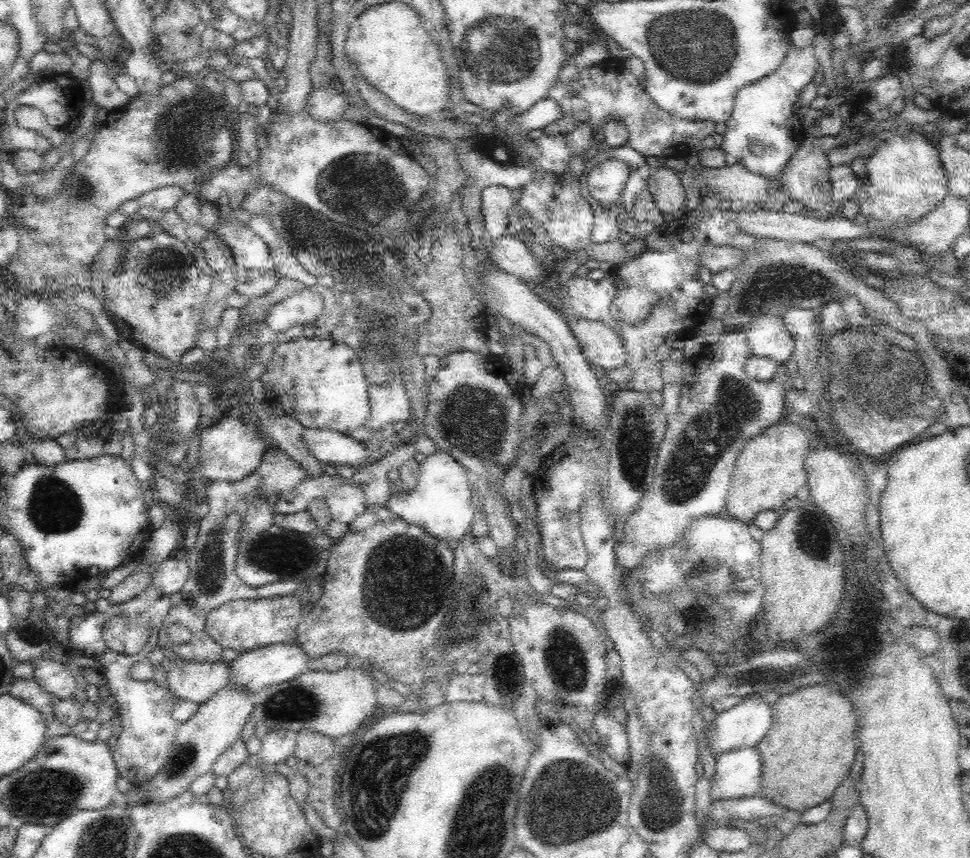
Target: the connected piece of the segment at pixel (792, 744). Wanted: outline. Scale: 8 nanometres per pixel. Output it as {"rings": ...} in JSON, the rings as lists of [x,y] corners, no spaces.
{"rings":[[[808,686],[782,696],[772,706],[772,724],[766,736],[755,746],[762,762],[760,792],[766,800],[798,814],[830,799],[840,782],[850,774],[858,742],[856,742],[857,716],[852,704],[830,690],[828,686]]]}

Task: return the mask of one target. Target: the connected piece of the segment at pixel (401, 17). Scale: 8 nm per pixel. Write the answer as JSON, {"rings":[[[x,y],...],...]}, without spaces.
{"rings":[[[389,1],[370,6],[349,25],[345,41],[345,54],[357,68],[360,76],[377,91],[385,94],[394,104],[413,115],[438,118],[441,110],[449,107],[449,76],[436,44],[424,28],[423,21],[408,4]]]}

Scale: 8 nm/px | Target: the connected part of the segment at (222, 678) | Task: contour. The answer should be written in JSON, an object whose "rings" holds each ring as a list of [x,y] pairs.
{"rings":[[[177,656],[167,672],[168,688],[176,698],[201,705],[229,684],[230,673],[223,660],[195,661]]]}

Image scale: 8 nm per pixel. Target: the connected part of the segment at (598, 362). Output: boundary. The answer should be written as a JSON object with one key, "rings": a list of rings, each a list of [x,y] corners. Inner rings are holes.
{"rings":[[[574,313],[567,314],[567,323],[590,365],[599,366],[605,371],[626,365],[628,355],[624,351],[624,345],[620,341],[620,336],[616,335],[610,326]]]}

